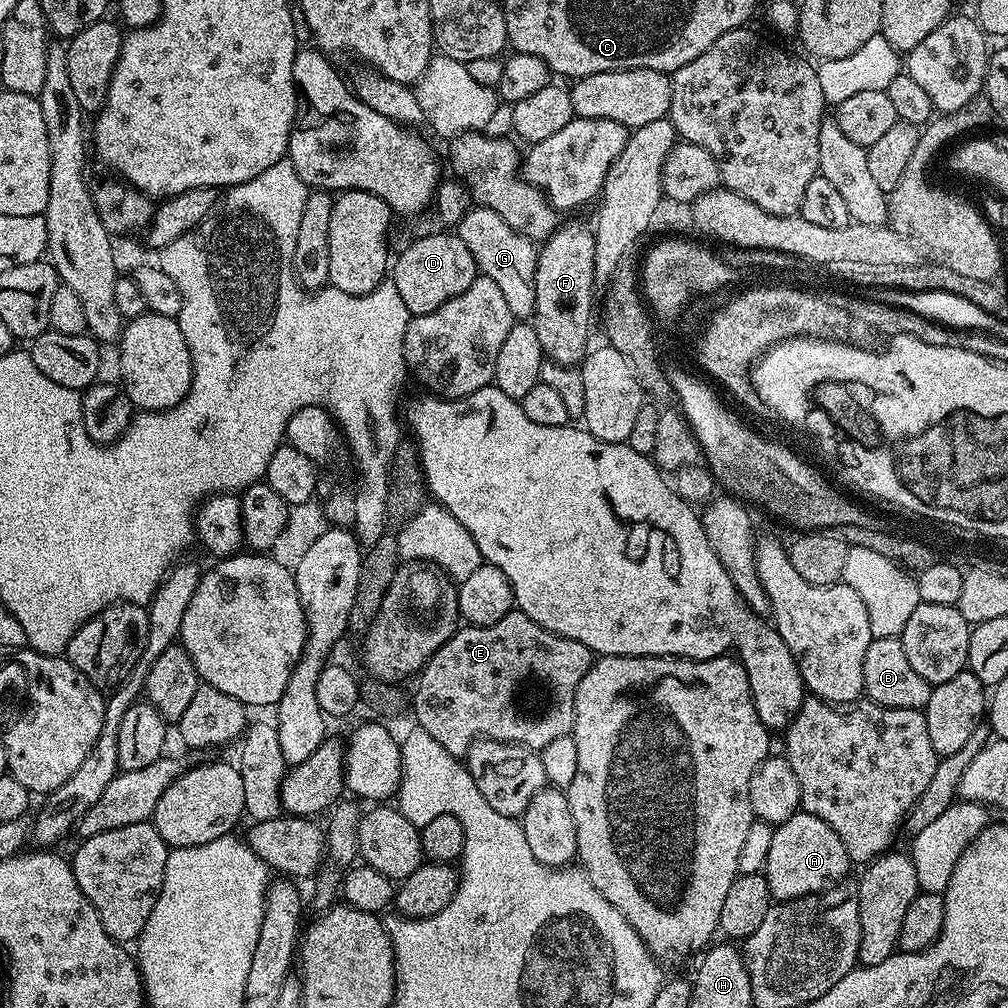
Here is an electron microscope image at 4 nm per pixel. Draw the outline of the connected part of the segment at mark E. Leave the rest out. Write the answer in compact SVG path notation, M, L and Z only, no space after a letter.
M519 610L508 612L506 618L485 628L461 627L418 673L415 723L426 730L438 746L446 746L448 753L457 758L467 753L473 740L481 738L504 740L533 750L545 748L556 738L571 733L578 682L586 678L593 663L594 653L582 646L582 642L568 640L538 626L538 622Z

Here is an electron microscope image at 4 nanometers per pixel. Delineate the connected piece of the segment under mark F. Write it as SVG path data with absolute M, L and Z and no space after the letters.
M564 222L543 241L543 244L536 258L536 311L530 323L536 329L538 342L542 342L542 350L547 359L559 364L576 366L590 351L588 327L592 324L592 288L594 289L596 281L594 270L596 238L591 227L583 228L580 224Z

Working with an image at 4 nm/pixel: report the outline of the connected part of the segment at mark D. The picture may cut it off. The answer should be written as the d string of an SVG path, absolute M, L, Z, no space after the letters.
M436 230L433 236L420 236L413 244L408 244L400 252L400 257L395 257L394 263L390 268L390 283L398 286L398 294L402 298L402 302L406 302L406 310L412 316L425 316L434 310L438 310L438 306L442 306L446 302L450 302L450 298L454 298L458 294L462 294L462 290L466 290L470 286L470 282L474 282L478 275L478 269L474 258L470 254L470 250L466 250L466 242L462 242L459 235L450 233L448 230Z

